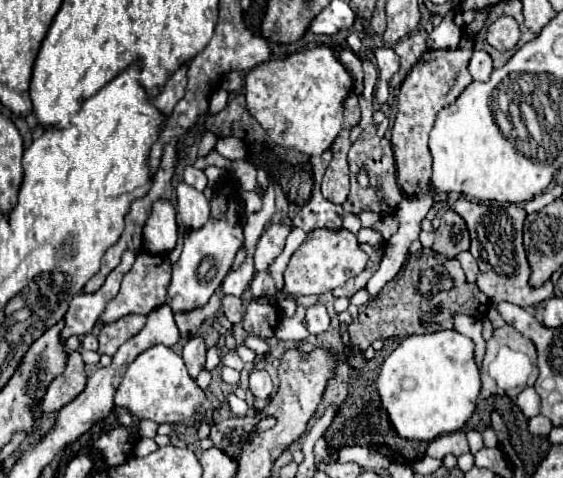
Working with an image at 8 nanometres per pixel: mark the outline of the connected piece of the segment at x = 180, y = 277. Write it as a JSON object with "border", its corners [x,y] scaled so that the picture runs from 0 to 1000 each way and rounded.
{"border":[[[416,402],[409,406],[409,439],[391,439],[387,410],[377,418],[377,427],[384,427],[384,456],[373,456],[369,469],[348,485],[330,485],[323,531],[316,548],[309,552],[306,590],[302,590],[298,623],[295,623],[295,636],[309,653],[334,653],[334,649],[362,640],[369,623],[380,615],[380,607],[394,594],[398,577],[409,569],[416,552],[416,536],[433,506],[423,410]]]}

